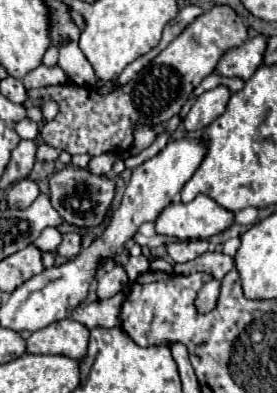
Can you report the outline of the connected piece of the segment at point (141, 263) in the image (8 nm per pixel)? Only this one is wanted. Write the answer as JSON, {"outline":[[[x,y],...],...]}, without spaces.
{"outline":[[[143,254],[137,256],[137,258],[129,258],[129,262],[125,264],[125,272],[127,272],[127,276],[129,276],[131,282],[137,280],[137,276],[145,274],[147,270],[149,270],[149,260]]]}

